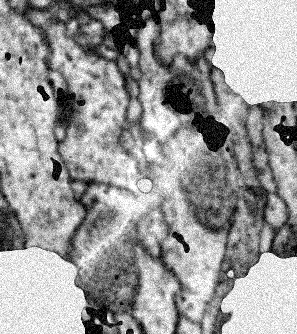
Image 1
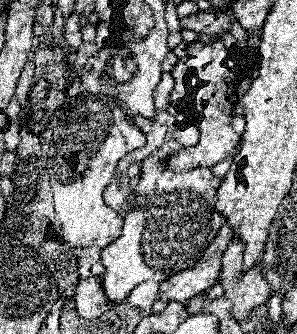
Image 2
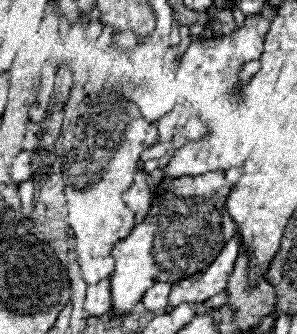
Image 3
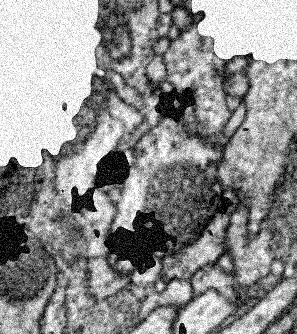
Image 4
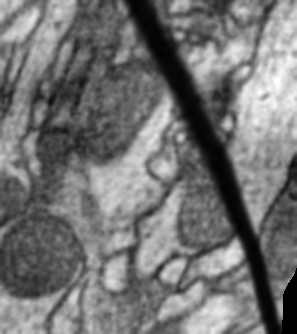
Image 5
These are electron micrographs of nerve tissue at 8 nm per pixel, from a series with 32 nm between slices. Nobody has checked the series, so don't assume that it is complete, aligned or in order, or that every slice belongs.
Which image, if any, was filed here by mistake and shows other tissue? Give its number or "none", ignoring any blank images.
none

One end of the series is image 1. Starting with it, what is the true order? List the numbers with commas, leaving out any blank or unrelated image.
1, 3, 5, 2, 4

